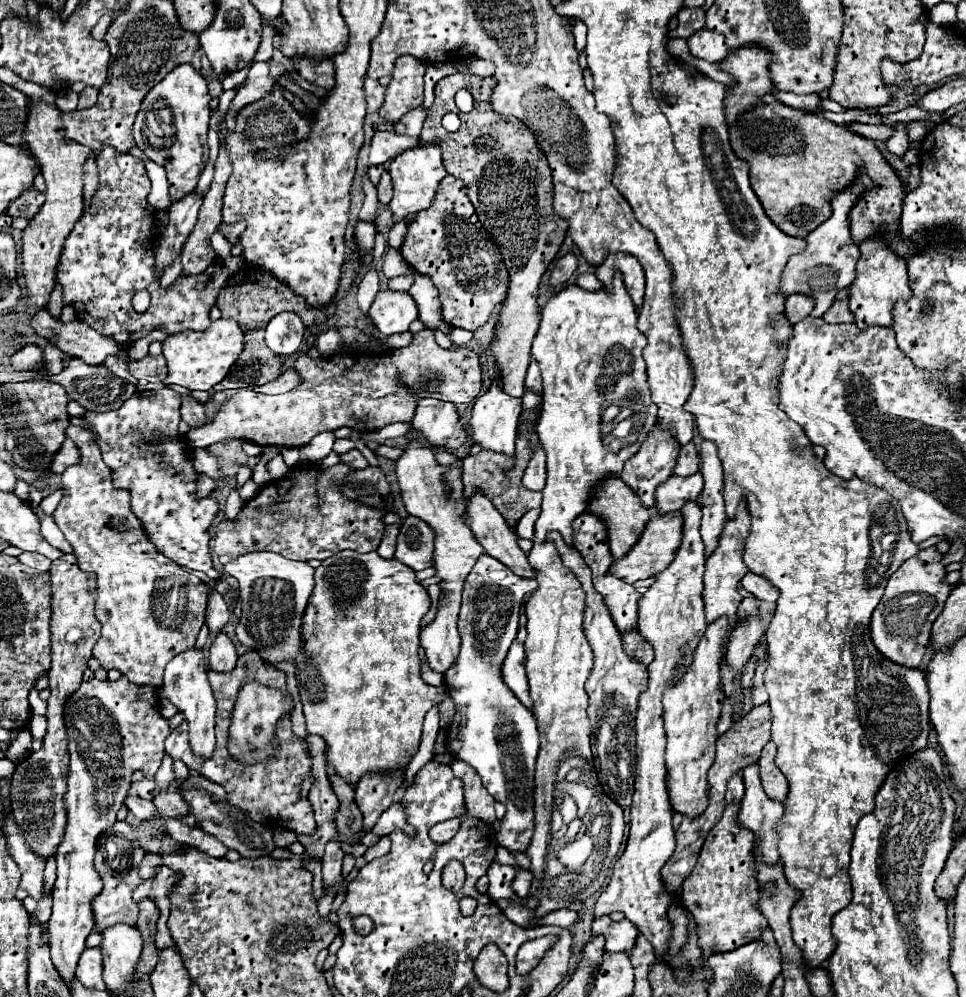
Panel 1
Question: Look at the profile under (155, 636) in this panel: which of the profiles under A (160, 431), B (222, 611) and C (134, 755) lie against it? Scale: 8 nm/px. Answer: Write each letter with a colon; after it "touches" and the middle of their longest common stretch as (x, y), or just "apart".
A: touches (136, 515)
B: touches (206, 607)
C: touches (138, 684)

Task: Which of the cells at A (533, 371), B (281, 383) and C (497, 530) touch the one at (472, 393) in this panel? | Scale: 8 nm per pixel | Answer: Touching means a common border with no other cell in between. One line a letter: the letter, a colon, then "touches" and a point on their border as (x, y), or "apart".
A: apart
B: touches (281, 392)
C: apart

